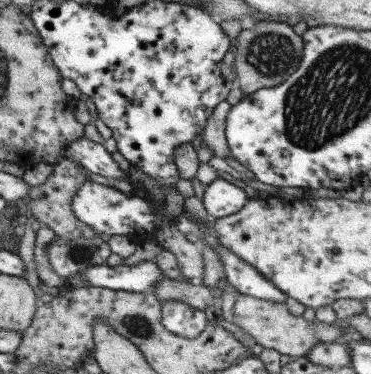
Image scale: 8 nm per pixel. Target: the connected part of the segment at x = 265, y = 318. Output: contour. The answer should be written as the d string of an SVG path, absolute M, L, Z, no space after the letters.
M239 294L236 297L232 322L250 334L256 344L261 344L264 348L273 348L273 350L281 354L288 354L292 358L305 357L315 344L335 343L335 340L341 336L340 329L333 324L321 323L317 319L314 323L309 323L302 316L291 315L287 310L287 305L283 302L263 300L244 294Z

